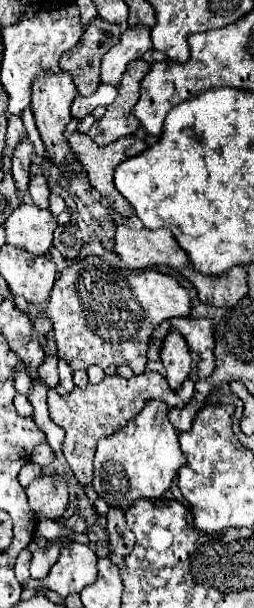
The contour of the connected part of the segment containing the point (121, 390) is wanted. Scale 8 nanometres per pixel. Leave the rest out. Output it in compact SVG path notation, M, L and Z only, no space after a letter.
M144 372L140 376L132 378L122 378L118 374L106 376L100 384L86 384L84 388L74 388L68 398L60 398L58 392L52 388L48 392L48 408L50 408L50 418L66 430L66 440L64 440L64 456L76 476L76 480L86 486L92 482L92 458L96 452L96 442L114 430L122 428L128 418L134 418L138 410L148 402L148 400L162 400L170 408L172 406L182 406L182 400L176 398L178 392L174 392L166 378L158 372Z

